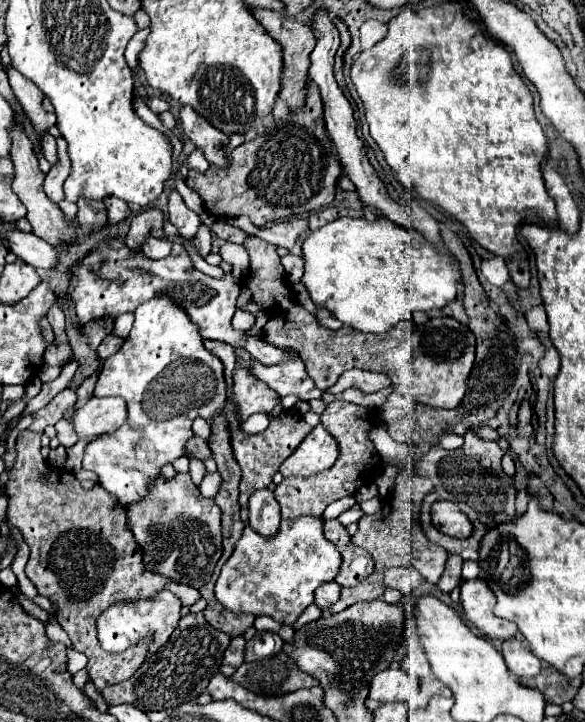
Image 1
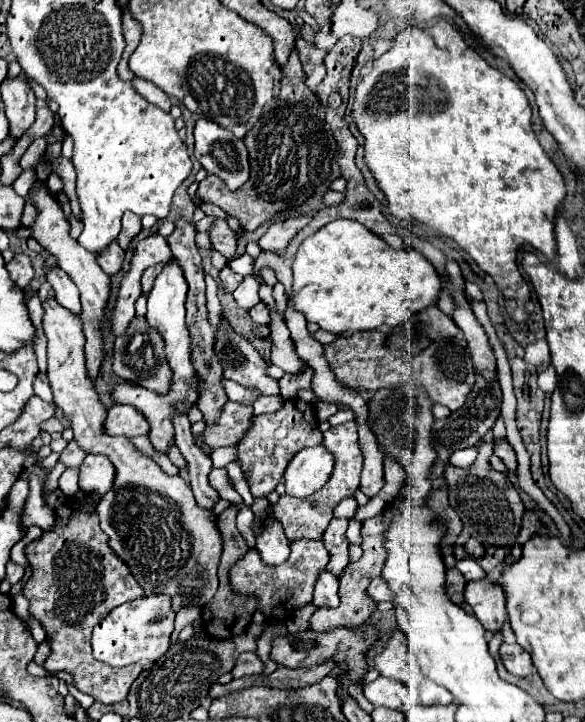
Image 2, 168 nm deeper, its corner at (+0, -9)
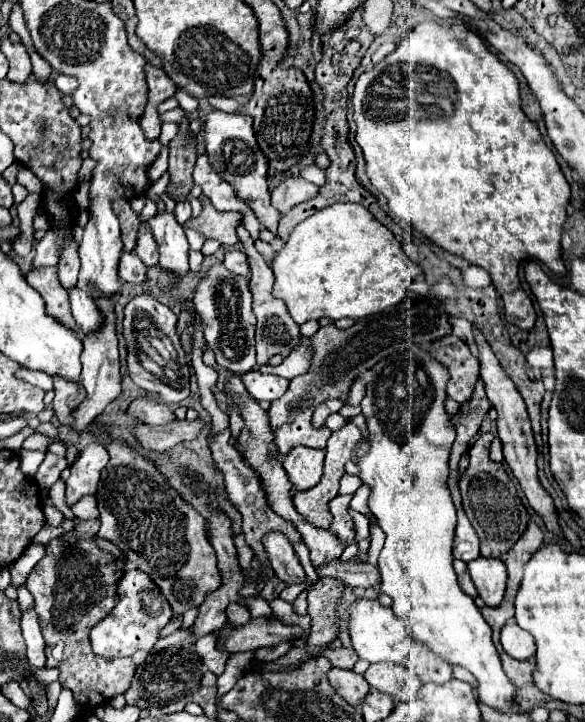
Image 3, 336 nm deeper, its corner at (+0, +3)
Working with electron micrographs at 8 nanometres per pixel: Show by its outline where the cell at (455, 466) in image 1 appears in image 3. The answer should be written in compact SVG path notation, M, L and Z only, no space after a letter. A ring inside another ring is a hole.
M484 432L472 444L470 464L460 476L460 494L462 494L462 502L464 502L464 512L470 518L472 526L480 538L480 556L500 558L524 534L530 516L518 496L516 486L512 484L504 464L492 462L488 458L488 448L490 448L492 438L494 438L492 432Z

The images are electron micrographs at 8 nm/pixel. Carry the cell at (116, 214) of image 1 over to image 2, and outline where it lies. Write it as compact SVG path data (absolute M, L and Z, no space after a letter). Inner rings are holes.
M124 216L124 220L122 220L122 232L118 236L118 244L126 250L128 244L132 242L132 238L140 234L140 230L142 230L140 216Z

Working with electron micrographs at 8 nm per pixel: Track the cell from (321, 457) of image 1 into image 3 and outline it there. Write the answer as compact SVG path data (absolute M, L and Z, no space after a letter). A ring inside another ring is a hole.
M296 446L284 458L284 470L288 472L288 480L294 484L296 490L308 490L318 484L322 476L324 464L324 448L308 448Z

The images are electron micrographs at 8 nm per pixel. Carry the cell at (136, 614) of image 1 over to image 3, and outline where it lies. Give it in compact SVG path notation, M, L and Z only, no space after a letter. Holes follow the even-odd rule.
M128 570L118 586L118 604L112 608L112 612L108 612L108 616L104 616L104 620L92 626L90 632L92 650L104 658L132 656L138 650L150 652L158 642L160 630L170 620L172 620L172 608L168 600L164 600L160 588L156 588L156 584L148 578L148 574L140 570Z

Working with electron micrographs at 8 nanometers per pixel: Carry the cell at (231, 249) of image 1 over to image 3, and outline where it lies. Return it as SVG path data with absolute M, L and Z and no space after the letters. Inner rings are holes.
M200 196L202 200L202 214L194 222L186 222L186 226L202 232L206 238L218 240L222 246L232 246L238 242L236 226L242 222L240 212L216 212L214 206L208 202L208 198Z

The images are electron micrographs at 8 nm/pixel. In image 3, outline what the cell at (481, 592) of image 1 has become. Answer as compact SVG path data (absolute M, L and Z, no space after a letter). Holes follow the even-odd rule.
M476 558L468 562L468 570L472 582L478 590L478 596L486 602L486 606L496 608L506 590L506 566L498 558Z

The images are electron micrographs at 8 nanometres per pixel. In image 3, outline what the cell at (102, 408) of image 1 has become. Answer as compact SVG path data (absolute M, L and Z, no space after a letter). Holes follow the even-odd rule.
M140 396L136 398L126 414L142 424L148 424L148 426L160 426L160 424L168 424L170 420L176 420L174 412L168 408L168 404L162 404L162 402L154 402L150 396Z

